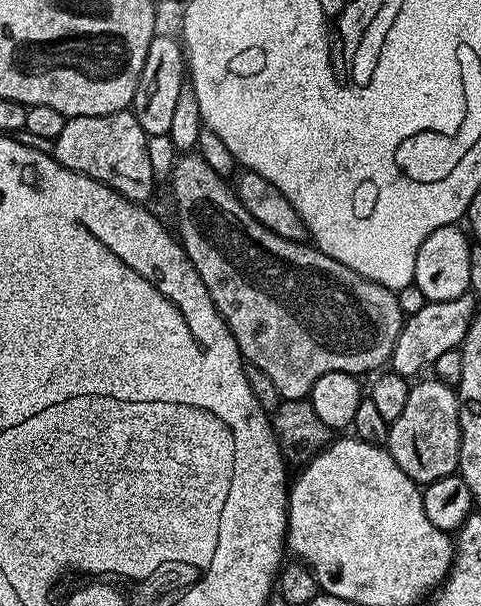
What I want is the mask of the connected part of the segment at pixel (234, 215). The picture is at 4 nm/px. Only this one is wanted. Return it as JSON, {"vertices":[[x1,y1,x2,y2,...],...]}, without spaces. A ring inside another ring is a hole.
{"vertices":[[185,152,180,157,181,159,173,166,173,206,177,209,178,222,176,233,179,235,179,241,184,246,191,264,199,272,203,284,207,284,207,292,211,292,211,298,215,300,217,311,225,317,229,331,233,333,233,339,239,344,241,357,245,359,246,363,250,367,257,367,266,373,277,387,282,399,285,400,308,399,309,394,313,391,315,380,319,380,319,376,327,376,327,372,347,372,354,376,362,376,361,374,367,373,368,370,380,371,384,367,381,365,384,362,386,365,392,359,393,350,400,340,401,329,405,327,407,321,407,315,401,310,398,295,378,282,372,282,359,276,359,272,339,264,339,260,327,256,322,250,318,250,312,245,289,242,283,236,275,236,275,232,271,232,263,224,259,224,259,220,255,220,255,216,251,216,251,212,247,212,247,208,243,208,234,187,232,185,229,187,230,183,217,175,215,169,211,168,197,152]]}

